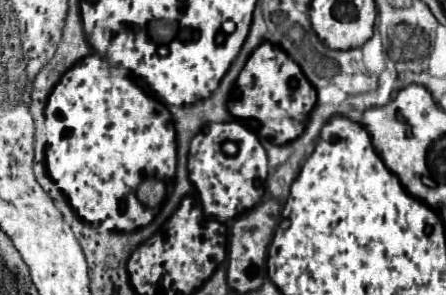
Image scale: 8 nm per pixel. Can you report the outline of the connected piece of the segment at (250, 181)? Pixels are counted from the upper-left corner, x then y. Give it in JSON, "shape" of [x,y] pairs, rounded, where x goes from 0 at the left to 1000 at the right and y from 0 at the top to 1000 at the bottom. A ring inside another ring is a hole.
{"shape":[[[482,417],[451,437],[433,478],[424,512],[424,607],[446,647],[455,708],[491,749],[513,749],[545,715],[572,702],[594,654],[594,607],[599,607],[599,532],[581,464],[545,431],[540,417]],[[500,485],[531,485],[531,519],[509,525],[500,519]]]}

